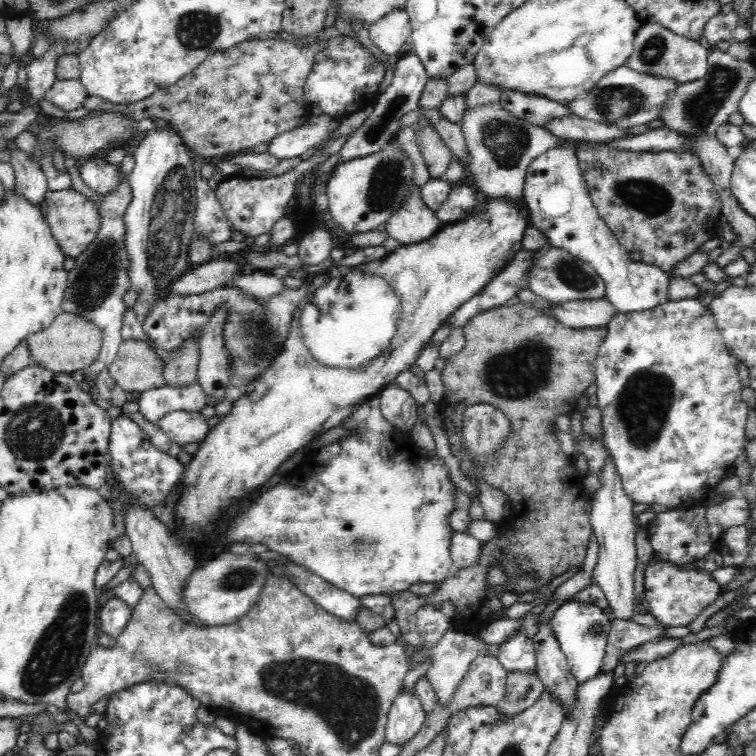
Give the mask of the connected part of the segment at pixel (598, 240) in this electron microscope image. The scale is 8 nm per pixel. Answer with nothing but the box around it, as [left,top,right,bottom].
[524,145,671,313]

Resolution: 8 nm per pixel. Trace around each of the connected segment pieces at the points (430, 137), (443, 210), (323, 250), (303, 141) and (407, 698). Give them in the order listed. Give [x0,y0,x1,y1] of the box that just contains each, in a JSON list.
[[415,126,454,180],[435,184,476,225],[298,227,336,266],[268,115,340,160],[385,692,426,748]]

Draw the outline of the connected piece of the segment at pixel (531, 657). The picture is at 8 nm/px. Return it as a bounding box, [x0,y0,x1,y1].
[489,632,537,676]

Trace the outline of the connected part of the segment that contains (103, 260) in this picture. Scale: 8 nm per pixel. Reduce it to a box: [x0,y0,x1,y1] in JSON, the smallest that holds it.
[62,175,131,380]

